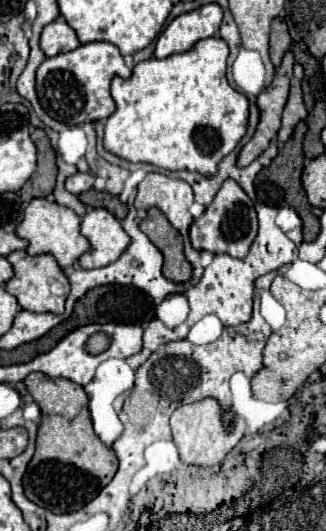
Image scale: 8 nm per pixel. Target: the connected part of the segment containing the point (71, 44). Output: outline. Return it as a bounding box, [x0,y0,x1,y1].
[40,18,80,56]

